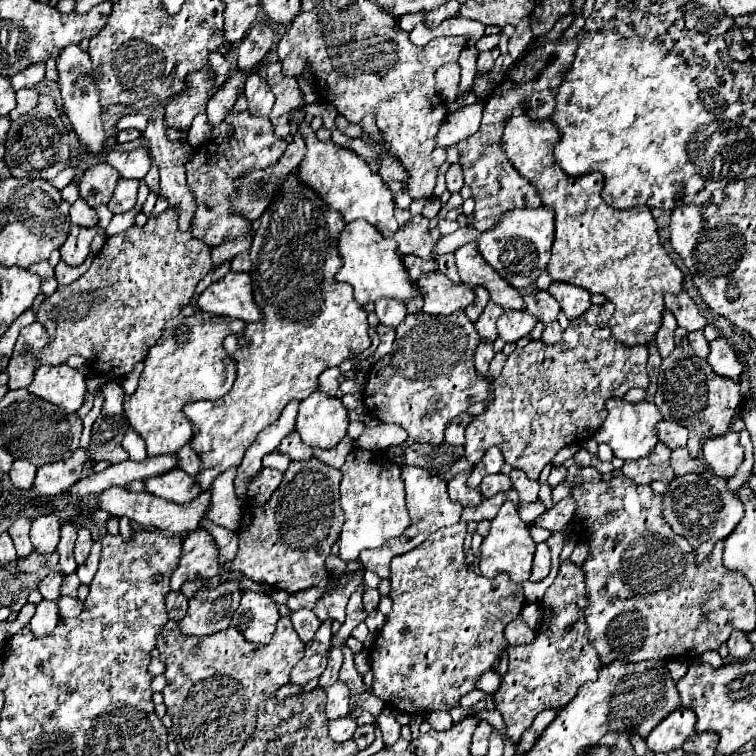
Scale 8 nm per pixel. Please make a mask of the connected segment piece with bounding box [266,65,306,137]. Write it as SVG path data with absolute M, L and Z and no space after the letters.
M270 65L268 67L268 77L266 81L272 87L272 93L276 95L276 105L270 113L270 121L274 125L274 133L278 137L286 137L290 133L290 121L288 115L294 109L304 107L304 93L298 85L296 77L284 77L280 65Z

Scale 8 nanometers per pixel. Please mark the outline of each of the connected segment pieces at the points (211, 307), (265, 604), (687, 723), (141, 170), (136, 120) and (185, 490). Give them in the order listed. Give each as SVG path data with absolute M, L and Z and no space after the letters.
M230 271L224 279L212 283L198 295L198 309L216 317L258 321L260 311L252 297L252 279L248 273Z
M244 591L238 611L234 613L232 625L242 631L248 641L270 643L276 623L280 619L276 603L266 593Z
M678 707L678 711L672 711L658 727L654 727L646 739L646 745L654 753L668 753L672 749L678 749L694 733L694 725L694 713L686 711L686 707Z
M146 145L128 153L110 151L106 155L106 163L110 163L124 179L144 179L152 167L152 159Z
M136 113L136 115L122 117L116 123L116 127L118 127L118 131L122 131L122 129L138 129L138 131L144 131L146 129L146 123L148 123L148 113Z
M176 467L176 471L166 471L166 475L156 475L154 479L146 479L146 491L158 495L162 499L174 503L188 503L200 495L200 487L196 481Z

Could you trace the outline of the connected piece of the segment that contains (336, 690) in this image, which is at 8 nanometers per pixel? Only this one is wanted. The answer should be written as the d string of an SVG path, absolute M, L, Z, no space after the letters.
M336 681L332 687L326 689L328 701L326 701L326 715L328 719L340 719L342 715L348 715L350 711L350 691L342 681Z

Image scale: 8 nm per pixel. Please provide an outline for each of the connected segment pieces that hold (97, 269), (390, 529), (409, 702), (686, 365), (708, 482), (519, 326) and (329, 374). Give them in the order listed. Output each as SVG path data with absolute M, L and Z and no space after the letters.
M168 207L160 215L152 215L144 227L130 227L108 237L104 247L94 257L92 267L70 285L60 285L54 295L46 297L36 313L50 335L46 351L40 355L40 365L64 365L70 355L82 355L86 361L98 361L98 369L106 375L126 377L136 363L142 363L160 339L166 321L178 317L196 291L196 285L212 271L210 247L194 239L190 233L178 231L178 211Z
M356 449L348 455L342 465L342 483L340 483L340 503L346 515L338 545L340 557L344 561L358 559L360 551L376 549L392 537L400 537L406 527L410 527L410 515L406 511L406 493L400 479L402 467L392 465L390 459L380 461L376 453Z
M460 521L452 527L436 531L424 543L394 557L390 563L390 599L394 605L372 647L370 667L374 673L374 695L400 711L424 715L430 711L448 711L450 707L456 707L460 697L470 693L478 677L492 667L502 651L508 649L504 627L516 619L526 605L522 585L512 583L508 575L502 573L496 579L486 579L470 569L464 561L464 539L466 523Z
M688 345L676 347L668 357L662 359L658 371L658 391L654 399L664 419L672 419L689 431L687 449L694 458L706 439L726 435L734 419L736 407L740 405L740 385L736 379L726 379L714 373L706 359L698 359Z
M706 471L702 475L674 477L670 481L670 489L664 493L664 517L674 533L688 539L698 563L702 563L710 555L714 543L726 539L734 531L742 515L742 501L726 489L726 479L712 475L712 471Z
M504 311L498 317L498 337L506 343L518 341L528 335L536 325L534 315L526 311Z
M338 367L336 369L328 369L328 371L324 371L322 375L320 375L320 391L322 393L326 393L326 395L330 395L330 397L334 397L336 395L336 391L338 391L338 385L340 385L340 377L344 377L346 373L344 371L340 371Z

